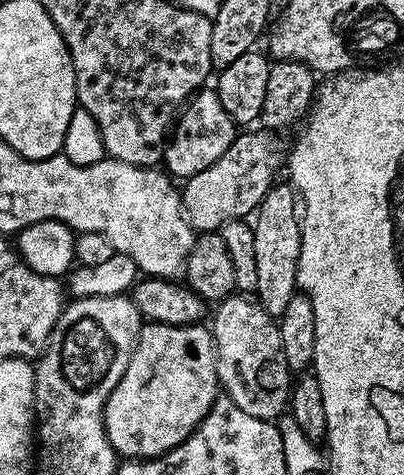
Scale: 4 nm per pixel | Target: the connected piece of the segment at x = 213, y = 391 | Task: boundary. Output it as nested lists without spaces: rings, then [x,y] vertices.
[[[142,324],[141,334],[129,356],[127,367],[105,404],[105,434],[118,458],[162,457],[195,432],[218,396],[217,354],[213,352],[212,332],[204,324]]]

